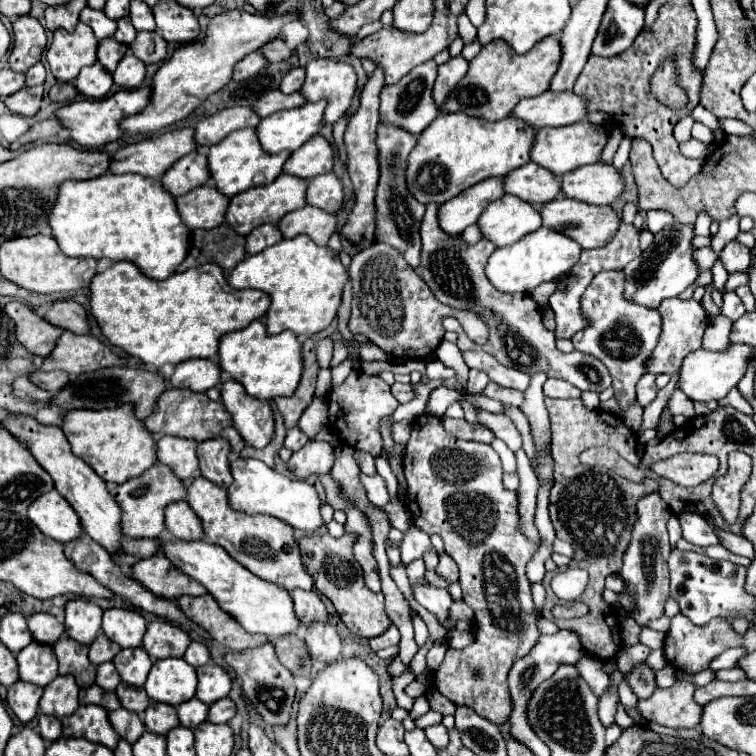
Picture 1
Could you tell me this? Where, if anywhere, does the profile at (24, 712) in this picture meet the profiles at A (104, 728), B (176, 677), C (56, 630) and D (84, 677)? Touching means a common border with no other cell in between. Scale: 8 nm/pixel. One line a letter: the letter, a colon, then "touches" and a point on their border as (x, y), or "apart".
A: apart
B: apart
C: apart
D: apart

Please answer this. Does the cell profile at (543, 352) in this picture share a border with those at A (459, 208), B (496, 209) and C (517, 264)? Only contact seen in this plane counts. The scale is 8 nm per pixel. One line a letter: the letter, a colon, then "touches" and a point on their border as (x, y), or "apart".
A: touches (441, 228)
B: touches (489, 242)
C: touches (489, 279)

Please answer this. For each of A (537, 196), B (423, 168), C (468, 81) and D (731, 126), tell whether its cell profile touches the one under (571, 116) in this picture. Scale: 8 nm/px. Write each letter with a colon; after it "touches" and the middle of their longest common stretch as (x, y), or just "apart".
A: apart
B: touches (523, 122)
C: touches (527, 97)
D: apart

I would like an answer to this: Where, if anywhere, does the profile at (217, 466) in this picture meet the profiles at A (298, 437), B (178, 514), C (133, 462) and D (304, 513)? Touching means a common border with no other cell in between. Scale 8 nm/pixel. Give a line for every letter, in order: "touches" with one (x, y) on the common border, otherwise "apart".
A: apart
B: apart
C: apart
D: touches (231, 475)

